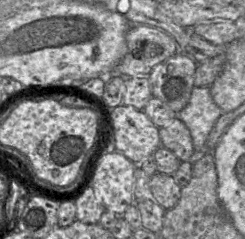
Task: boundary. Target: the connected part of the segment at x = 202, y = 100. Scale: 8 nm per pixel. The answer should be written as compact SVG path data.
M209 87L193 88L188 104L177 113L177 118L188 127L196 151L205 147L213 126L222 114Z

